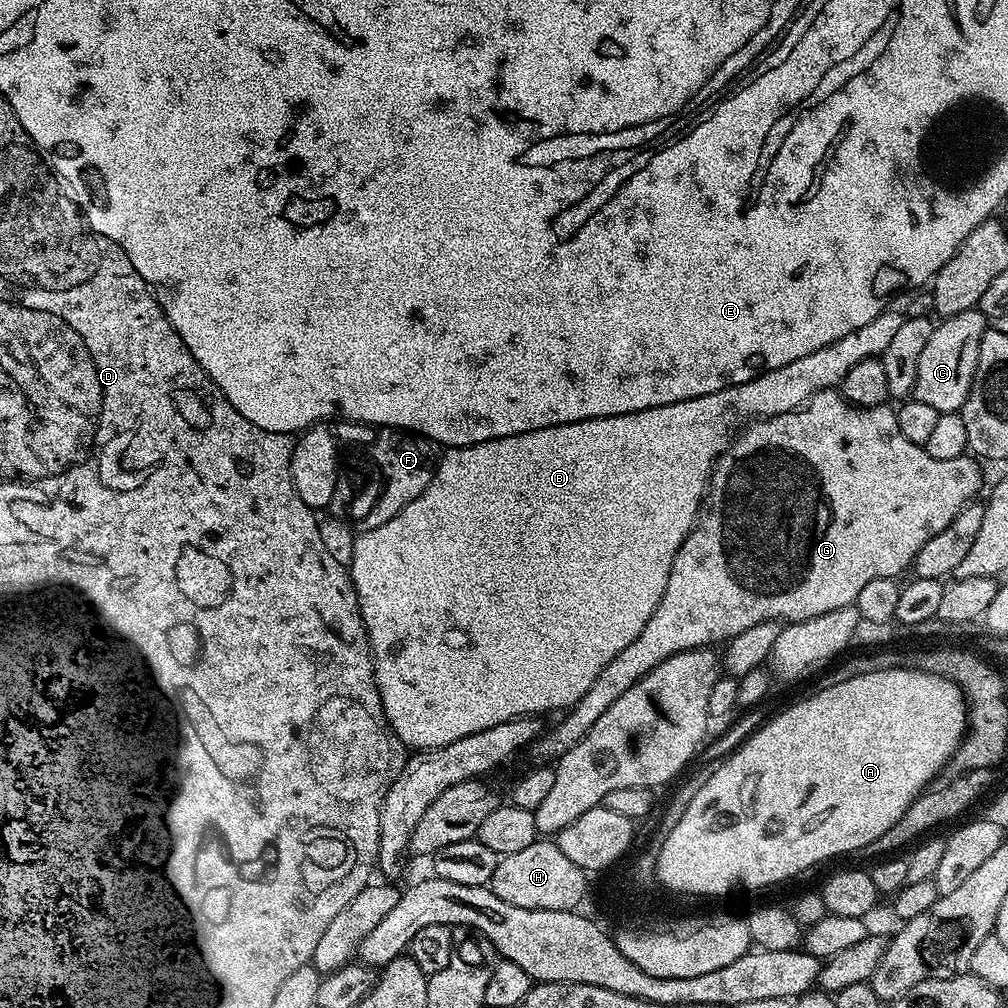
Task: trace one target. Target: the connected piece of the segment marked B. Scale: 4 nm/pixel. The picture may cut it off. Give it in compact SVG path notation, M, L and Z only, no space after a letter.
M900 310L882 311L878 318L866 322L866 326L858 326L858 330L830 342L830 346L822 346L822 350L814 350L814 354L806 354L806 358L790 362L790 366L778 366L769 372L761 371L745 384L733 384L714 394L650 410L579 420L461 448L448 448L445 456L443 453L439 457L436 472L426 490L422 490L414 502L394 514L390 522L382 522L382 526L374 530L360 532L354 542L350 575L360 603L364 629L368 632L368 645L372 647L376 689L382 698L388 725L395 736L412 750L441 748L450 742L458 742L458 738L489 730L492 726L520 716L539 717L542 712L552 712L555 708L567 710L577 704L582 694L594 686L594 678L598 678L598 674L602 674L602 670L606 670L606 666L610 666L610 662L614 662L614 658L622 654L622 650L626 650L626 646L630 646L638 634L642 634L646 622L650 622L650 614L654 614L658 602L662 602L674 554L678 554L682 542L696 525L708 491L712 466L728 449L737 429L757 418L803 408L814 394L835 389L852 366L871 356L883 357L886 346L890 346L894 333L901 328L905 318L905 313Z

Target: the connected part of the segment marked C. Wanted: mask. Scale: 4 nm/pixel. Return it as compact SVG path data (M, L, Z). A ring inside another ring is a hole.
M979 307L962 310L962 314L943 317L933 327L930 339L918 358L918 378L915 399L934 406L941 412L959 412L964 407L974 382L974 370L978 366L978 350L982 346L982 334L990 323L989 317L981 314Z

